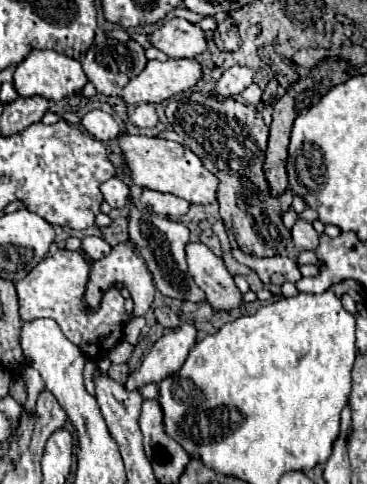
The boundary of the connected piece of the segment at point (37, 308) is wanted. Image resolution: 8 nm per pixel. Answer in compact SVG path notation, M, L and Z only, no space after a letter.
M58 250L52 256L46 256L38 262L26 278L16 284L18 302L20 302L20 316L24 322L32 322L36 318L52 318L58 322L64 336L76 344L88 360L100 360L110 354L124 338L124 328L130 322L130 314L124 308L124 298L118 288L110 288L104 294L104 302L96 312L90 312L84 304L84 290L88 284L88 270L90 264L82 252L68 252Z

